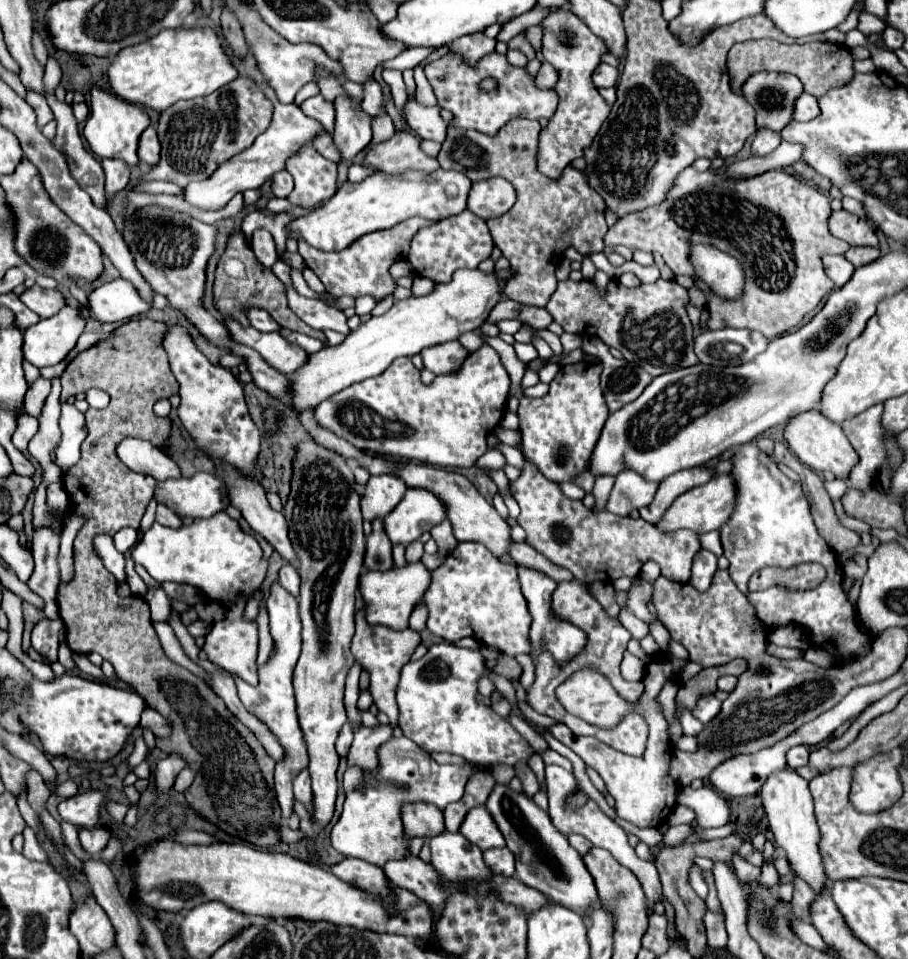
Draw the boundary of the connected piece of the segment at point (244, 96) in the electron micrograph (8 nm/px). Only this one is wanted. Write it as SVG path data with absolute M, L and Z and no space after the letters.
M237 77L207 97L179 101L167 107L167 111L161 111L157 125L161 161L141 179L171 181L179 187L185 187L191 181L207 179L221 163L251 147L255 137L269 127L271 115L273 103L263 95L251 77Z

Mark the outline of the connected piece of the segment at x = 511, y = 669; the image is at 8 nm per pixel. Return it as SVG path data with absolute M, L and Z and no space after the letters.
M447 641L431 645L425 657L419 661L409 661L401 669L397 705L399 727L403 735L423 747L427 753L443 751L461 755L463 759L471 759L471 763L479 763L483 769L493 765L527 765L535 753L527 739L521 737L511 723L497 715L489 705L477 701L477 683L489 673L506 677L513 683L517 699L527 701L526 691L519 680L523 668L514 658L502 653L497 658L496 668L491 668L485 665L485 659L479 651L461 649Z

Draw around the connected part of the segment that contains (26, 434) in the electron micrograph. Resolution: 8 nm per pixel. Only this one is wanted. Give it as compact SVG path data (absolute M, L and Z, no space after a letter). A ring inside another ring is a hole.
M25 409L17 415L17 429L13 433L13 445L19 451L27 451L27 443L37 433L37 419L31 417Z

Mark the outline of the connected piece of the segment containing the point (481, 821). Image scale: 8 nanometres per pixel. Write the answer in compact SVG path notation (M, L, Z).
M485 805L475 807L475 811L467 813L467 819L463 821L459 833L465 835L471 843L475 843L483 851L491 847L505 847L505 839Z

